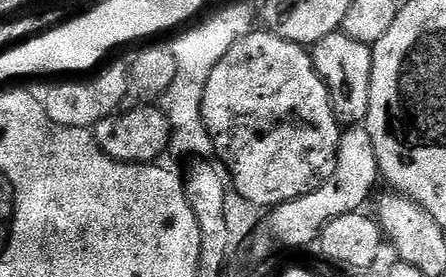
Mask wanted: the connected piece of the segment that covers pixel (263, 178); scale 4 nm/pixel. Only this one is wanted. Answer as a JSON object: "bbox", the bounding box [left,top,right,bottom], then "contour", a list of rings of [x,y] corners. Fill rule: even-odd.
{"bbox":[202,29,344,209],"contour":[[[255,29],[240,41],[236,41],[236,45],[232,45],[232,49],[228,49],[224,61],[220,61],[220,65],[216,65],[216,69],[212,69],[212,77],[208,77],[208,85],[204,89],[202,116],[204,125],[212,137],[214,155],[228,168],[228,179],[233,190],[259,209],[273,209],[281,206],[282,203],[292,202],[294,199],[312,194],[334,175],[334,170],[337,167],[338,146],[344,131],[334,116],[328,89],[324,85],[320,73],[316,73],[313,54],[299,43],[289,43],[286,39],[265,29]]]}

